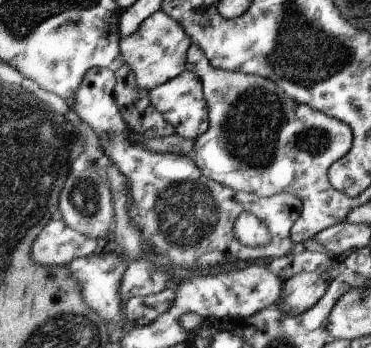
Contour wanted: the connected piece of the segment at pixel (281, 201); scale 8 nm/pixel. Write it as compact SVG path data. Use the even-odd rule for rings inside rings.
M95 67L83 77L83 82L75 91L75 105L71 105L75 115L87 123L97 134L98 140L110 147L109 159L127 179L130 205L128 214L130 223L141 233L142 243L147 246L144 255L154 254L159 261L155 263L160 273L154 274L151 263L144 259L134 259L127 262L123 273L122 287L119 291L122 301L132 297L152 296L166 288L167 277L172 278L174 268L195 271L201 266L229 263L257 263L261 259L285 257L293 253L293 227L302 215L302 199L291 193L275 194L262 198L254 193L236 192L210 176L202 175L191 155L175 153L155 153L142 145L142 139L137 143L137 134L128 127L115 101L113 89L116 77L111 69ZM240 213L253 213L261 219L269 233L271 241L267 247L245 247L233 235L233 225Z

